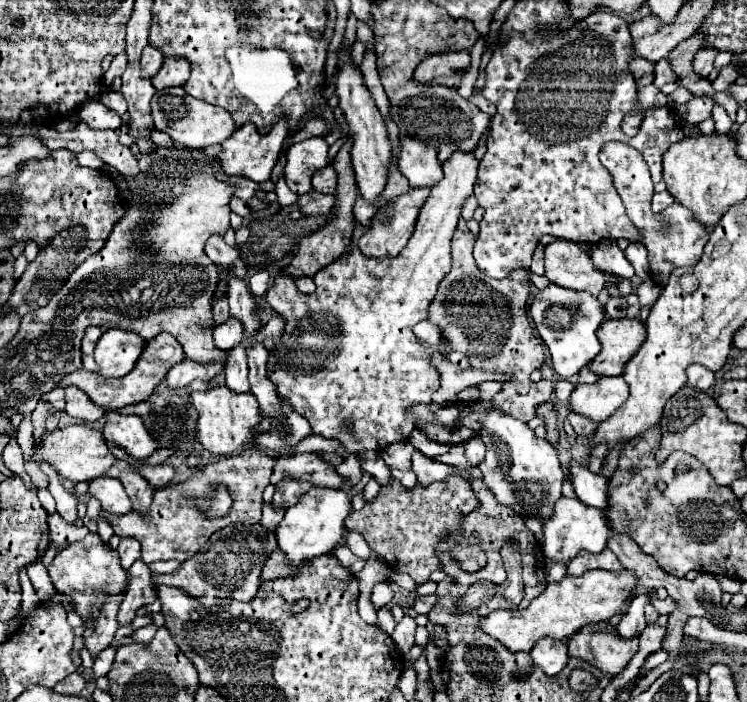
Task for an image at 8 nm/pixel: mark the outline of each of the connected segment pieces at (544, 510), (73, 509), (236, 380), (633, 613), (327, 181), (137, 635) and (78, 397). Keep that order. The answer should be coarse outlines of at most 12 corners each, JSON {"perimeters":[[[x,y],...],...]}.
{"perimeters":[[[487,409],[477,467],[499,503],[547,519],[565,479],[555,447]],[[51,467],[49,493],[57,501],[57,513],[67,523],[77,521],[77,497],[63,489]],[[245,345],[229,351],[225,383],[233,391],[249,391]],[[639,595],[617,625],[621,639],[639,637],[647,627],[643,607],[649,595]],[[332,165],[313,174],[312,187],[335,195],[338,174]],[[155,625],[133,631],[131,639],[147,643],[155,635]],[[77,387],[65,389],[65,413],[99,421],[103,407],[95,407]]]}

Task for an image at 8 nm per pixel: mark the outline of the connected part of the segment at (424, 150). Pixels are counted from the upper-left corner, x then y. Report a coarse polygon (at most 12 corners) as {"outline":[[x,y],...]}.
{"outline":[[399,135],[399,171],[411,187],[443,177],[435,147]]}

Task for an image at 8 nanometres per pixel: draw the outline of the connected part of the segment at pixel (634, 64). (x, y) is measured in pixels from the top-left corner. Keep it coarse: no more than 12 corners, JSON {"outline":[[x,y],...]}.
{"outline":[[633,59],[629,73],[637,87],[653,83],[653,69],[643,59]]}

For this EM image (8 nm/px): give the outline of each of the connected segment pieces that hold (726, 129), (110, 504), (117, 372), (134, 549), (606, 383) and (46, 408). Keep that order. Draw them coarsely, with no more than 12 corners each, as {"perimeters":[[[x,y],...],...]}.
{"perimeters":[[[715,105],[712,118],[717,133],[729,133],[731,119],[725,110]],[[97,477],[91,497],[113,515],[131,511],[131,499],[119,479]],[[107,329],[95,361],[105,377],[125,377],[147,339]],[[121,539],[121,567],[129,567],[139,559],[141,547],[135,539]],[[623,377],[577,385],[569,409],[601,423],[629,397]],[[40,400],[32,414],[36,445],[47,431],[45,420],[51,405]]]}

